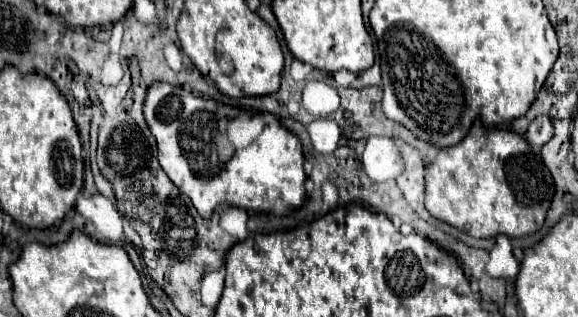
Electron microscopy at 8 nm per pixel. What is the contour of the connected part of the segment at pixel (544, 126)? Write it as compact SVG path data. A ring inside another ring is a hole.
M535 117L529 123L529 129L525 133L525 139L529 141L531 147L543 147L549 139L553 137L553 127L551 127L551 119L549 117Z

